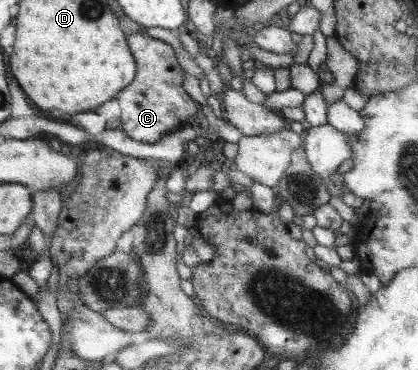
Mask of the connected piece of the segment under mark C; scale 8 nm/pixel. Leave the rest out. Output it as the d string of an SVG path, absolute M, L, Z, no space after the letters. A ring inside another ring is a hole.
M140 32L129 33L128 47L136 60L136 77L116 95L120 108L120 127L138 143L157 143L166 134L178 131L198 111L194 101L182 91L182 71L172 57L173 50L165 42Z

